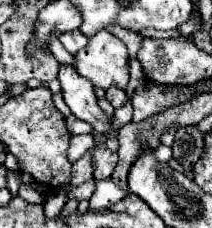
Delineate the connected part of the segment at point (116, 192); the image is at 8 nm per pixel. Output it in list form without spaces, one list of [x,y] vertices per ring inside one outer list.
[[[107,179],[107,181],[97,181],[97,189],[95,189],[93,197],[89,199],[91,209],[97,211],[97,209],[111,207],[111,205],[115,205],[117,201],[121,201],[127,193],[129,193],[129,191],[121,191],[121,187],[117,187],[111,179]]]

